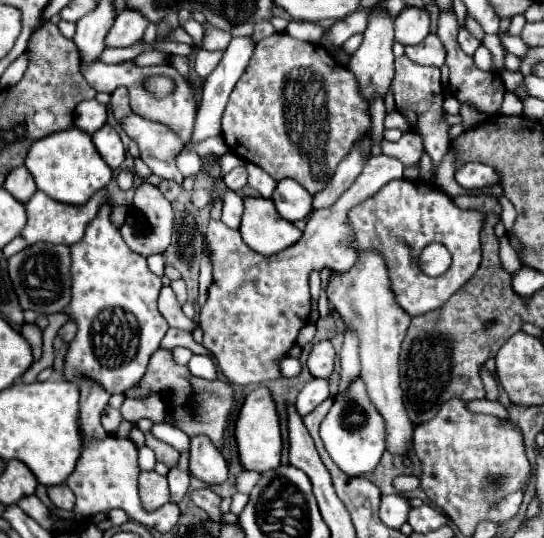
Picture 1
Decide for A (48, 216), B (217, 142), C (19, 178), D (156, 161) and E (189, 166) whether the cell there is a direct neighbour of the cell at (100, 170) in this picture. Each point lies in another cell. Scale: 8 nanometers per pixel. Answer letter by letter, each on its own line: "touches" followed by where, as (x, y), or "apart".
A: touches (68, 203)
B: apart
C: touches (32, 176)
D: apart
E: apart

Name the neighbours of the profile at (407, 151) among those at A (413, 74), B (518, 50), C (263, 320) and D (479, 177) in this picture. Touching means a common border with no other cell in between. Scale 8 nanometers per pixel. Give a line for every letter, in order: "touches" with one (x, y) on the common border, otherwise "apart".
A: touches (421, 138)
B: apart
C: touches (395, 159)
D: apart

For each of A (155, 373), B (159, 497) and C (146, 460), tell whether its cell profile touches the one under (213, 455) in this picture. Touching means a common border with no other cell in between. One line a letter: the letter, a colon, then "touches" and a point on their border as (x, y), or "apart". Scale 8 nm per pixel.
A: touches (209, 439)
B: apart
C: apart

